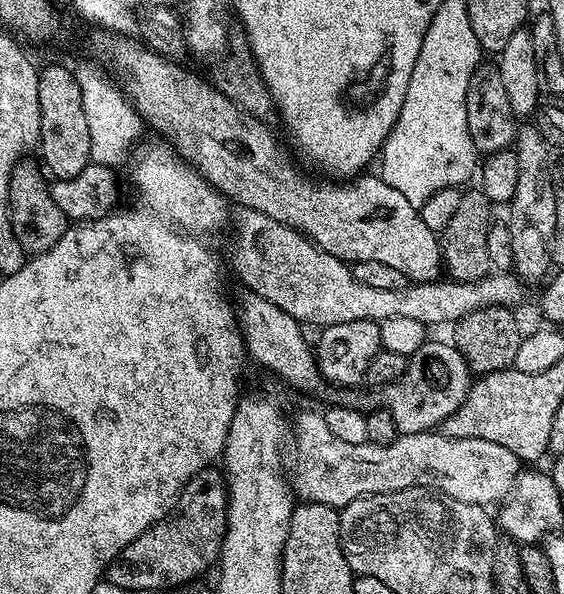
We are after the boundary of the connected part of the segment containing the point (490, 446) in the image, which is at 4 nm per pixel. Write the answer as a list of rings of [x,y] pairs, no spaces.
[[[304,412],[297,420],[294,420],[294,444],[296,440],[296,480],[294,476],[294,492],[301,501],[310,504],[325,504],[334,509],[342,509],[350,502],[361,500],[364,496],[373,496],[374,494],[382,494],[383,492],[397,492],[398,490],[406,490],[407,488],[427,488],[435,490],[437,493],[445,496],[453,496],[462,502],[470,502],[471,504],[483,504],[485,506],[496,506],[508,499],[512,489],[516,484],[522,471],[522,462],[514,454],[510,454],[510,450],[506,450],[506,446],[498,446],[498,442],[486,442],[484,438],[450,438],[441,434],[439,431],[419,432],[418,434],[410,434],[409,436],[397,435],[396,441],[386,446],[378,446],[377,444],[359,444],[353,446],[351,442],[341,442],[336,435],[330,430],[330,426],[326,426],[326,418],[324,412]]]

